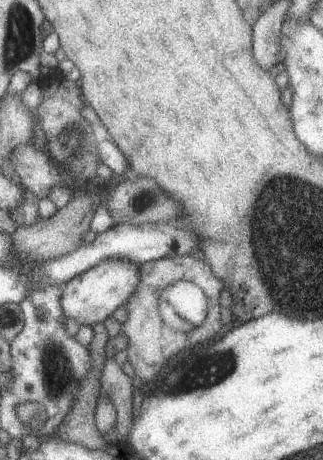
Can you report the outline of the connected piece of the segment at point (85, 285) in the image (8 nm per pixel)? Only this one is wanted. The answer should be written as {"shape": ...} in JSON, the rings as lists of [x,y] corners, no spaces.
{"shape":[[[105,260],[99,266],[83,272],[63,284],[61,286],[61,290],[63,290],[61,306],[67,314],[67,318],[76,320],[78,324],[90,326],[105,322],[109,316],[115,314],[115,310],[119,306],[127,304],[129,298],[141,286],[141,268],[139,266],[131,260]]]}

